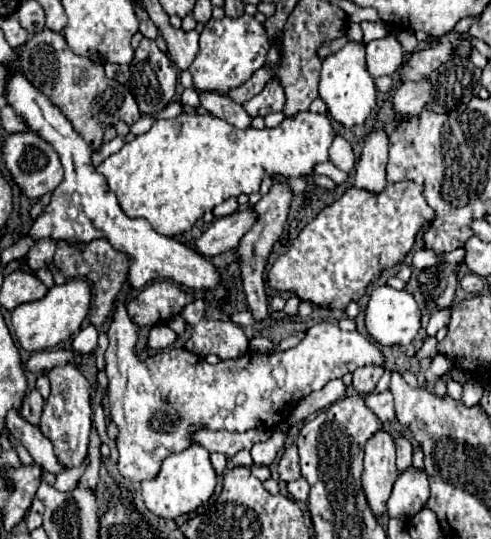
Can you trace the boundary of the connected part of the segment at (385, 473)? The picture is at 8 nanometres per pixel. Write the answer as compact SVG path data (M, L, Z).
M385 430L377 432L365 446L363 492L375 518L387 512L387 500L399 472L395 466L395 442Z

